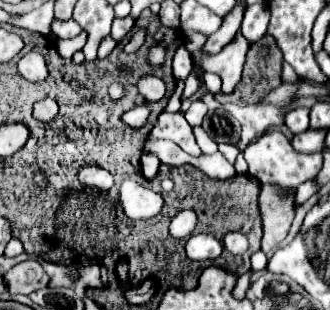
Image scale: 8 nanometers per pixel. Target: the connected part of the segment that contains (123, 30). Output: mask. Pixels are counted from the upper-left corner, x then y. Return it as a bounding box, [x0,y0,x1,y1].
[112,16,134,42]

